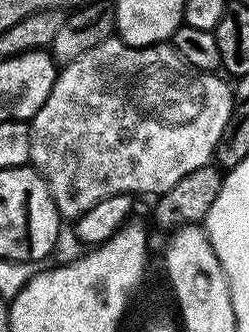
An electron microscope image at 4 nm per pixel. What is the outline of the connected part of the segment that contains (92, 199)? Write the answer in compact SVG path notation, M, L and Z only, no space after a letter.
M118 37L107 39L66 64L56 74L45 105L29 120L30 166L47 182L60 216L74 221L85 209L93 209L97 201L114 195L158 197L173 189L185 173L208 166L233 108L228 80L219 77L189 66L170 45L130 47Z

